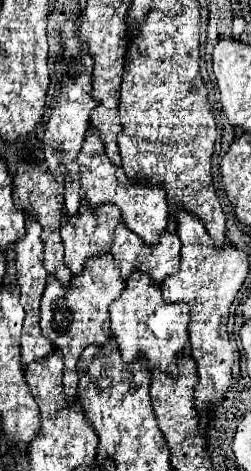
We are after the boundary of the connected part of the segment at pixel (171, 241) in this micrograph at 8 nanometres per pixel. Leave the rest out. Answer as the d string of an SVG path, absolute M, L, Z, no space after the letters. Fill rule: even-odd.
M119 222L119 226L115 228L111 254L121 264L123 280L127 280L135 270L141 270L147 272L157 284L161 284L165 276L179 272L181 242L175 232L165 230L163 236L159 236L157 248L145 246L141 242L143 240L139 240L135 232L131 232L123 222Z

